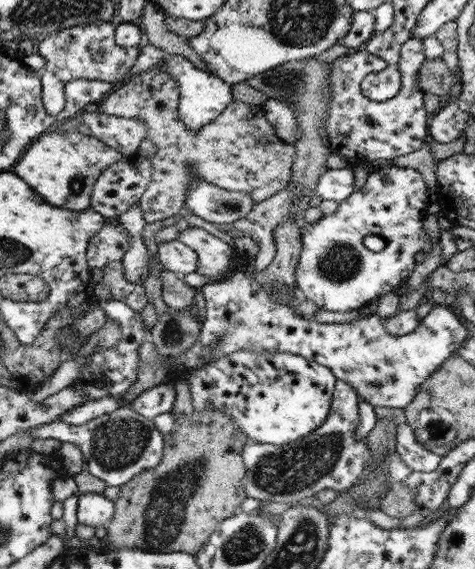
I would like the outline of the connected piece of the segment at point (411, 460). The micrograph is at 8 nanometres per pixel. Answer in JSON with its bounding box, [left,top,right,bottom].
[395,419,442,472]

